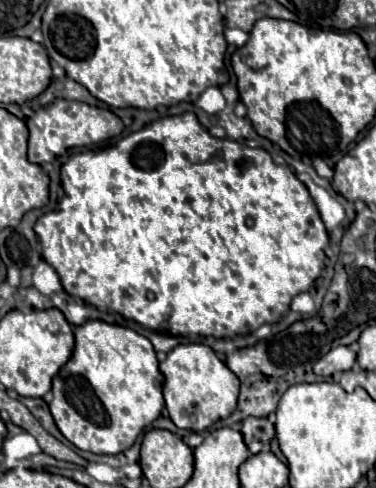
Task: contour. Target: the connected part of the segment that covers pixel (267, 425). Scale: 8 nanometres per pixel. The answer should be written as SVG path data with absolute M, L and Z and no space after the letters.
M248 416L240 422L240 432L244 436L250 454L258 454L274 438L274 424L270 418Z

